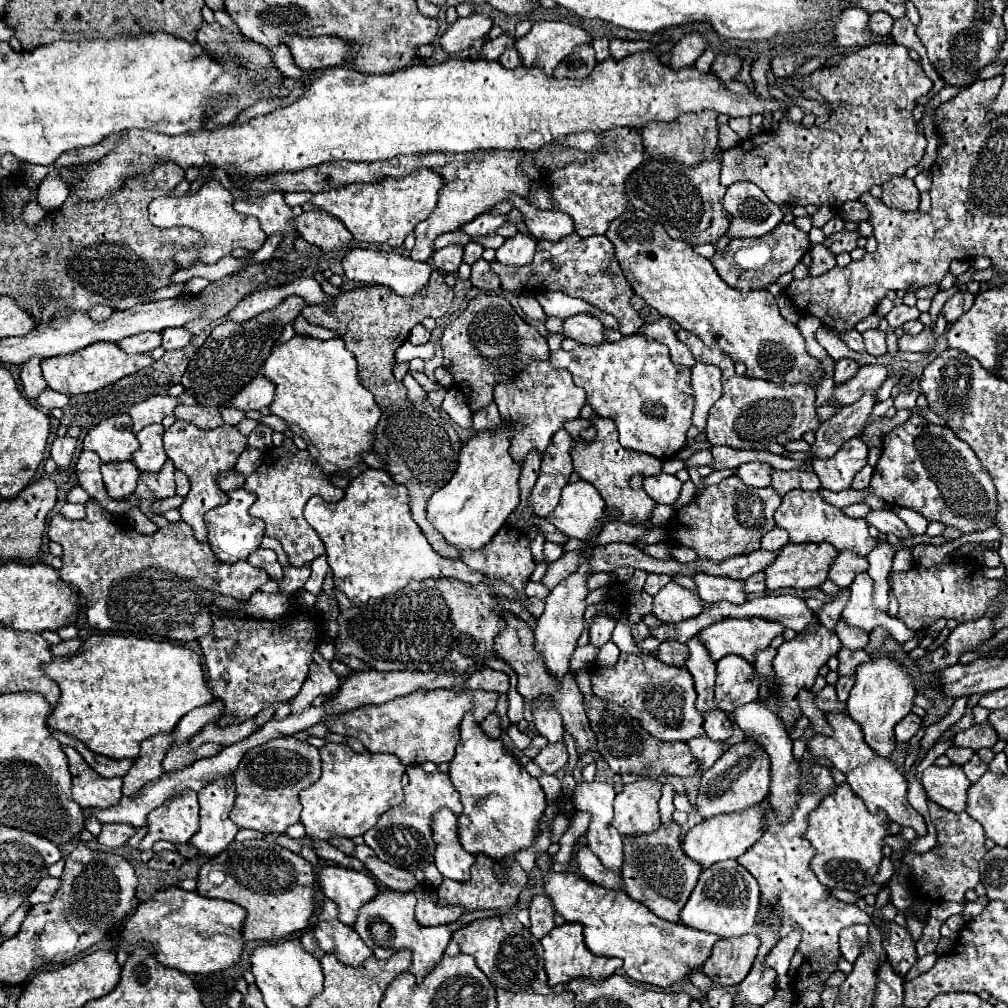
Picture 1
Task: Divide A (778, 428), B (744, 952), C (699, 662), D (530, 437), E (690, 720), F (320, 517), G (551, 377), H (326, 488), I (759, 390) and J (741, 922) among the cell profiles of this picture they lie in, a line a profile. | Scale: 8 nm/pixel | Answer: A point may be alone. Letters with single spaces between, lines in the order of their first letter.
A I
B
C
D G
E
F
H
J

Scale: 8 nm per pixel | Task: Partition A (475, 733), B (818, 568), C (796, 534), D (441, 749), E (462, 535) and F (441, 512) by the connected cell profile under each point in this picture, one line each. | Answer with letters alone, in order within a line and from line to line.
A
B
C
D
E F

